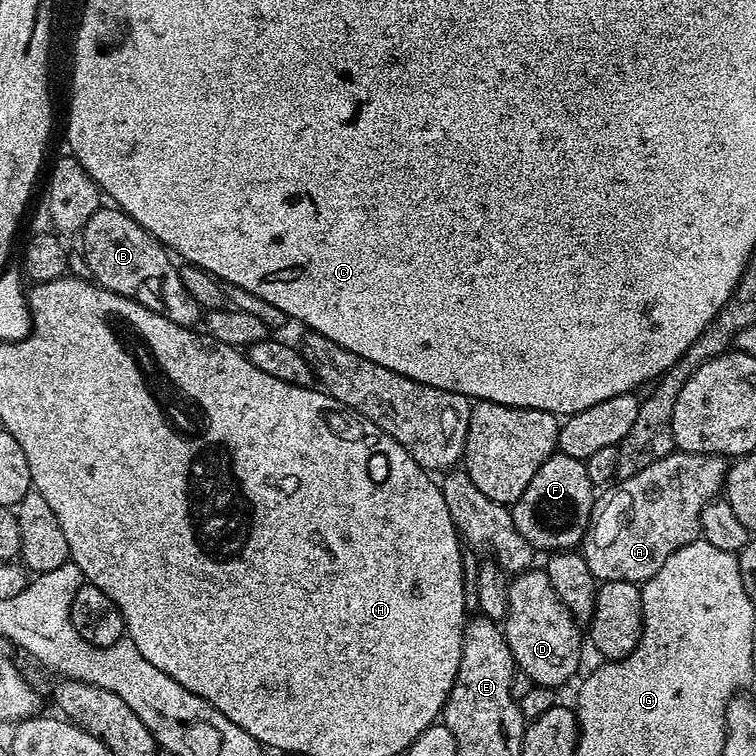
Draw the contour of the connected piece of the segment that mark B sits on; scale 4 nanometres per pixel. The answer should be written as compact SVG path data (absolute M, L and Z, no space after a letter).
M101 206L92 215L90 222L86 222L82 239L84 260L92 271L91 279L100 287L170 318L170 322L180 328L192 328L201 323L200 304L183 285L180 269L176 264L172 265L173 257L169 249L154 239L138 222L134 222L132 216L127 216L115 206Z

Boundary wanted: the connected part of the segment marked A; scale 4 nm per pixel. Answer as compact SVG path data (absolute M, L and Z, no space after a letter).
M673 450L669 456L662 458L658 462L654 462L650 466L646 466L646 470L634 474L629 480L620 480L618 484L620 489L605 502L604 509L601 512L599 509L598 515L595 517L594 523L590 528L590 538L585 539L582 544L582 555L585 558L586 566L589 567L590 574L595 576L597 581L600 582L617 580L618 582L630 582L631 584L639 585L643 585L645 580L654 578L654 574L658 574L658 570L662 570L662 562L666 562L666 558L670 558L670 554L674 554L682 546L691 544L693 540L700 536L700 515L702 514L702 510L710 501L717 499L721 495L722 489L726 484L728 469L729 465L723 456L707 456L706 454L698 454L697 452Z

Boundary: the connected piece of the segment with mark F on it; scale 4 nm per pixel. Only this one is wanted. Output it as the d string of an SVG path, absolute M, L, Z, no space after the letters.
M553 454L538 474L530 478L530 486L522 490L522 498L511 505L514 526L526 542L544 554L575 549L594 520L592 493L594 487L585 472L585 461Z

